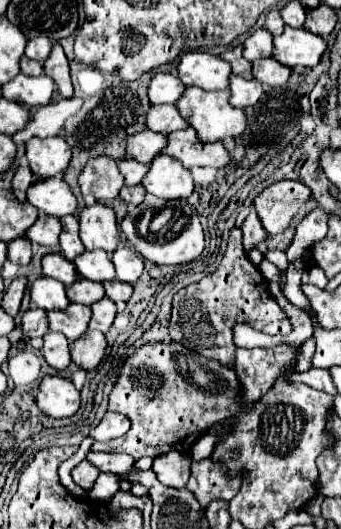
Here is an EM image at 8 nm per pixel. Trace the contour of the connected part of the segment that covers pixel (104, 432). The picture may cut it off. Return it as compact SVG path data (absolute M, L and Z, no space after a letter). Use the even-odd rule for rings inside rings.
M107 412L105 418L89 432L89 436L97 442L107 442L107 440L113 440L113 438L119 438L123 436L129 428L129 420L123 416L123 414L117 414L117 412Z

